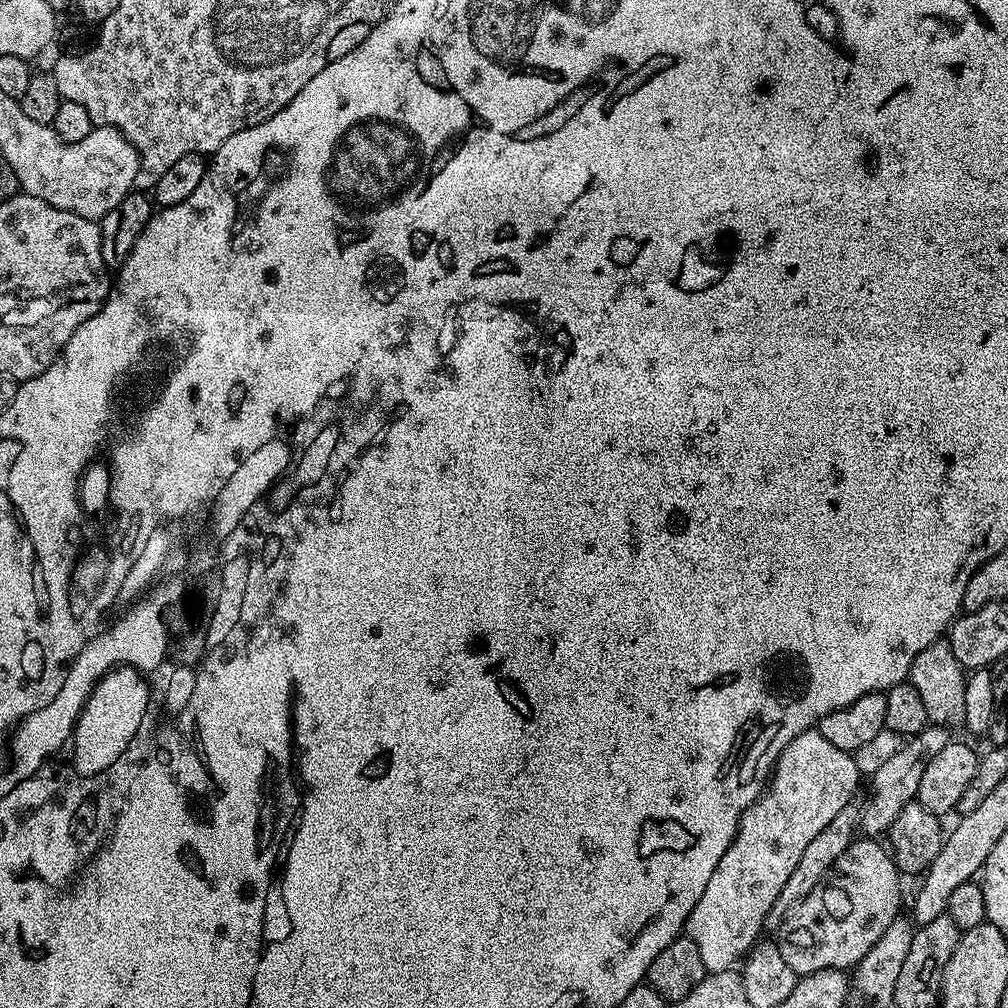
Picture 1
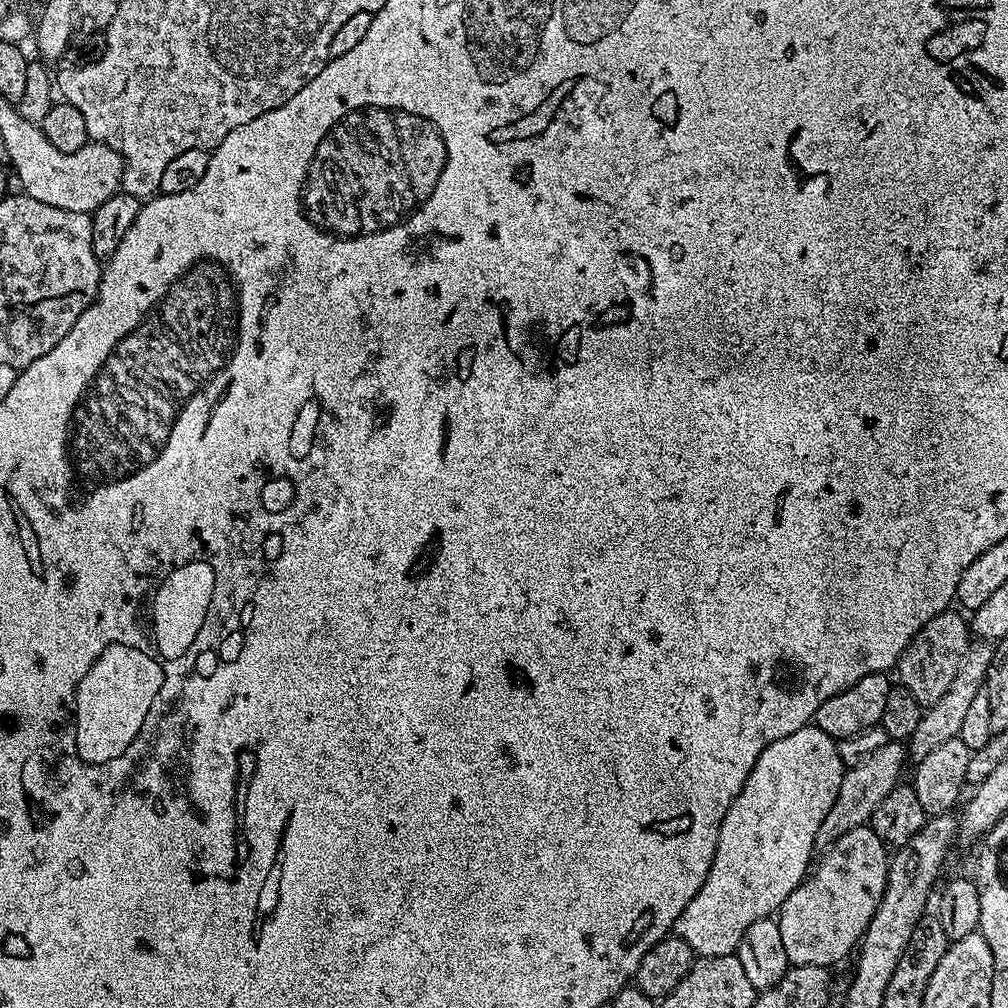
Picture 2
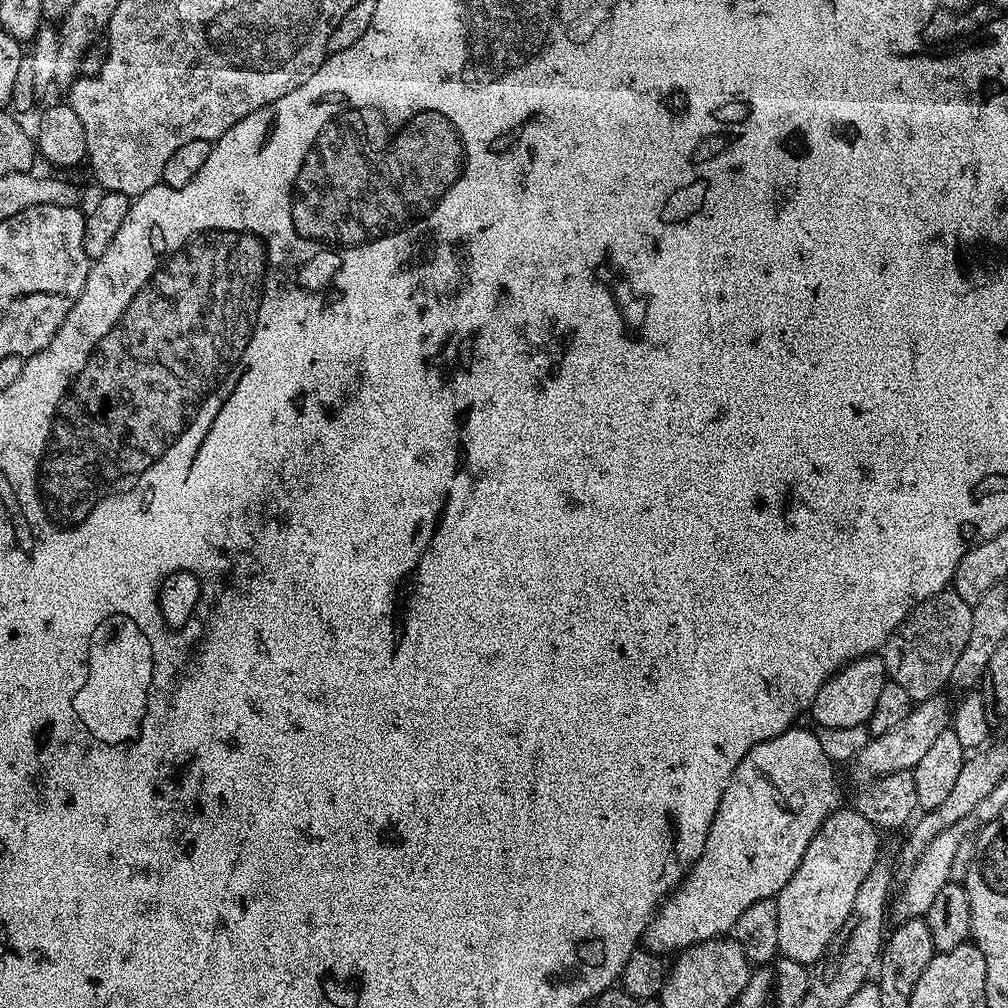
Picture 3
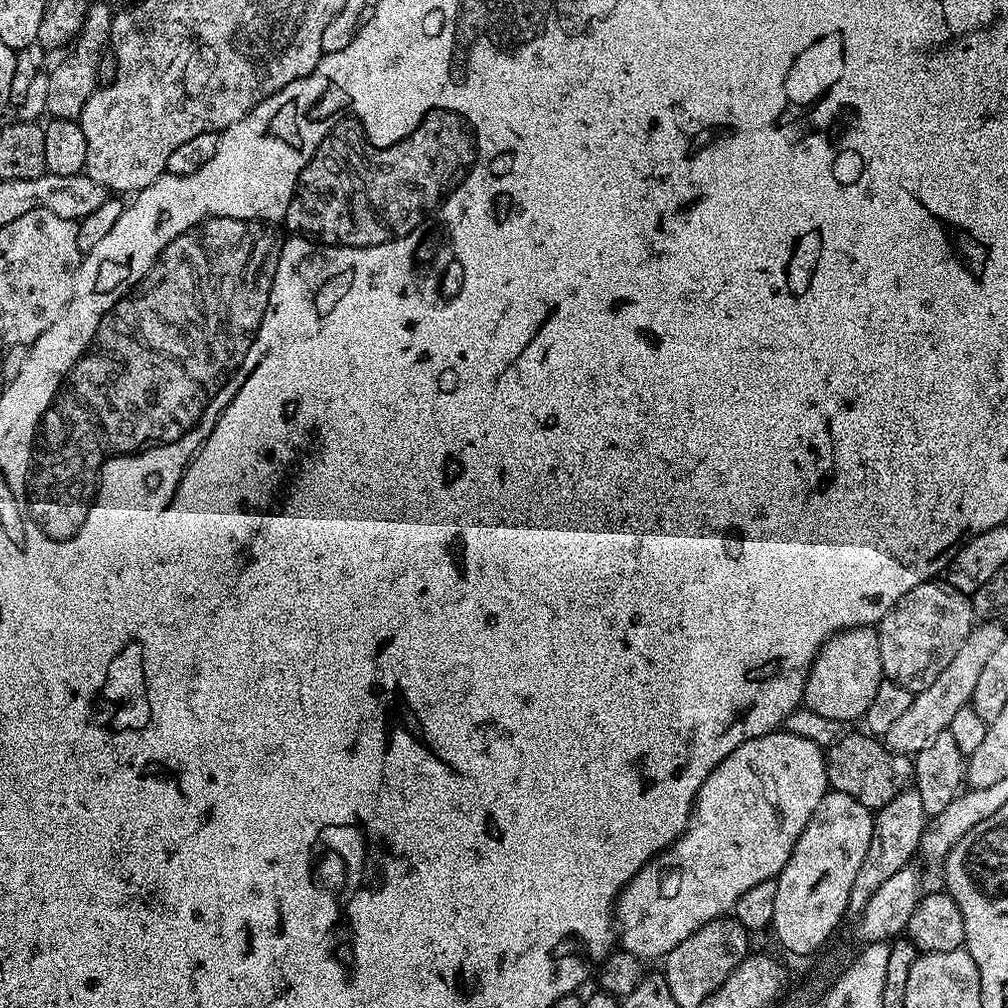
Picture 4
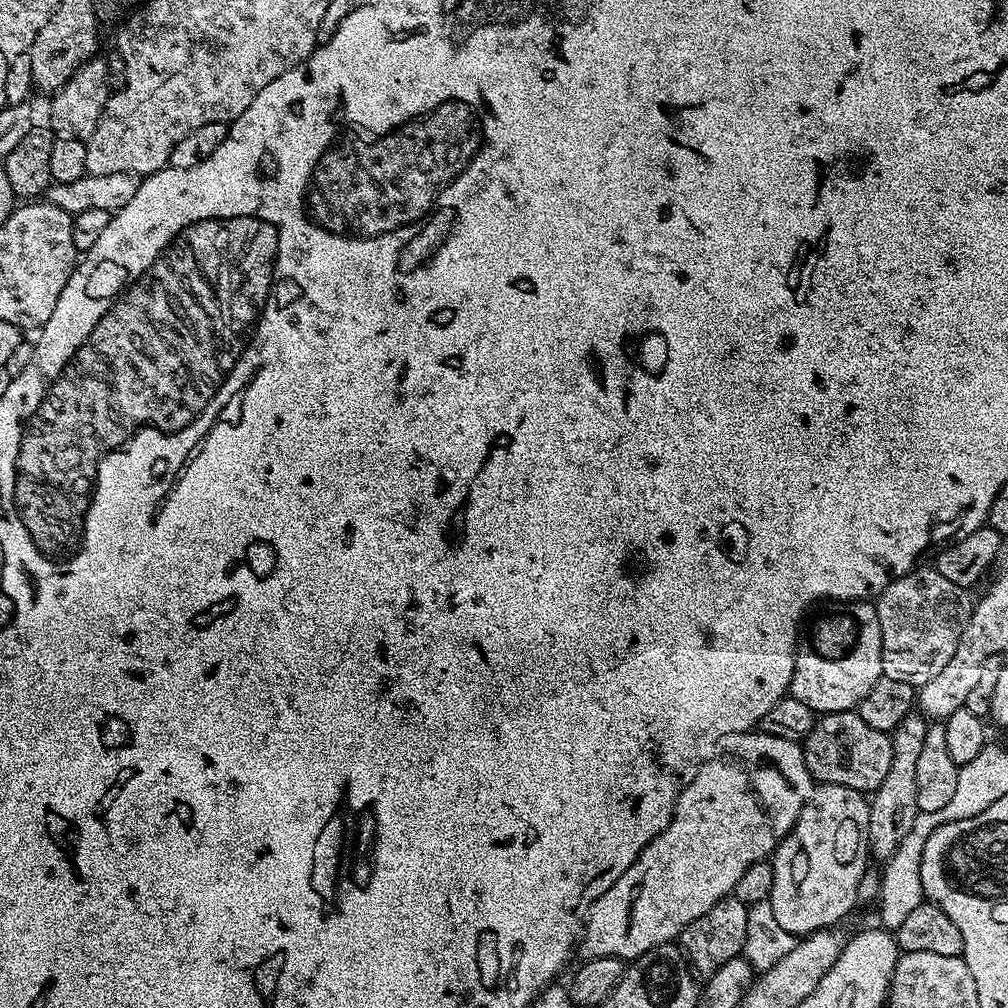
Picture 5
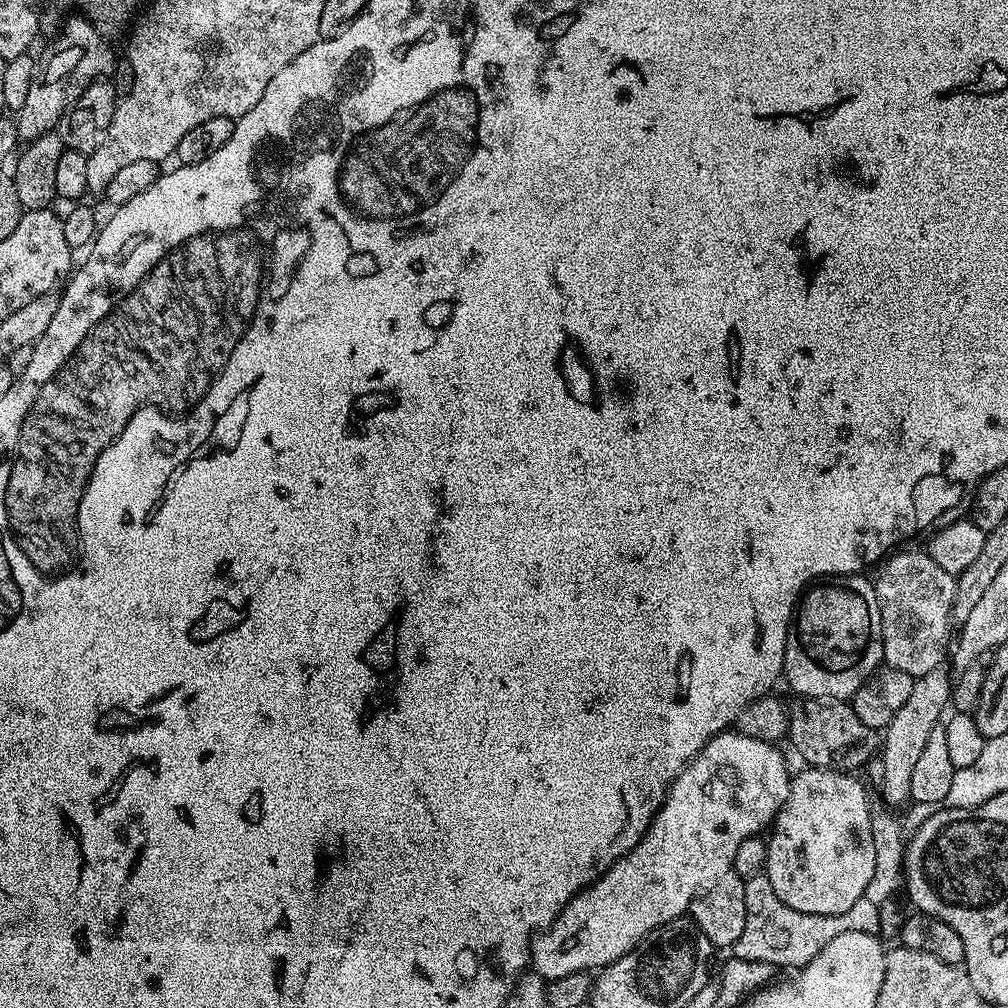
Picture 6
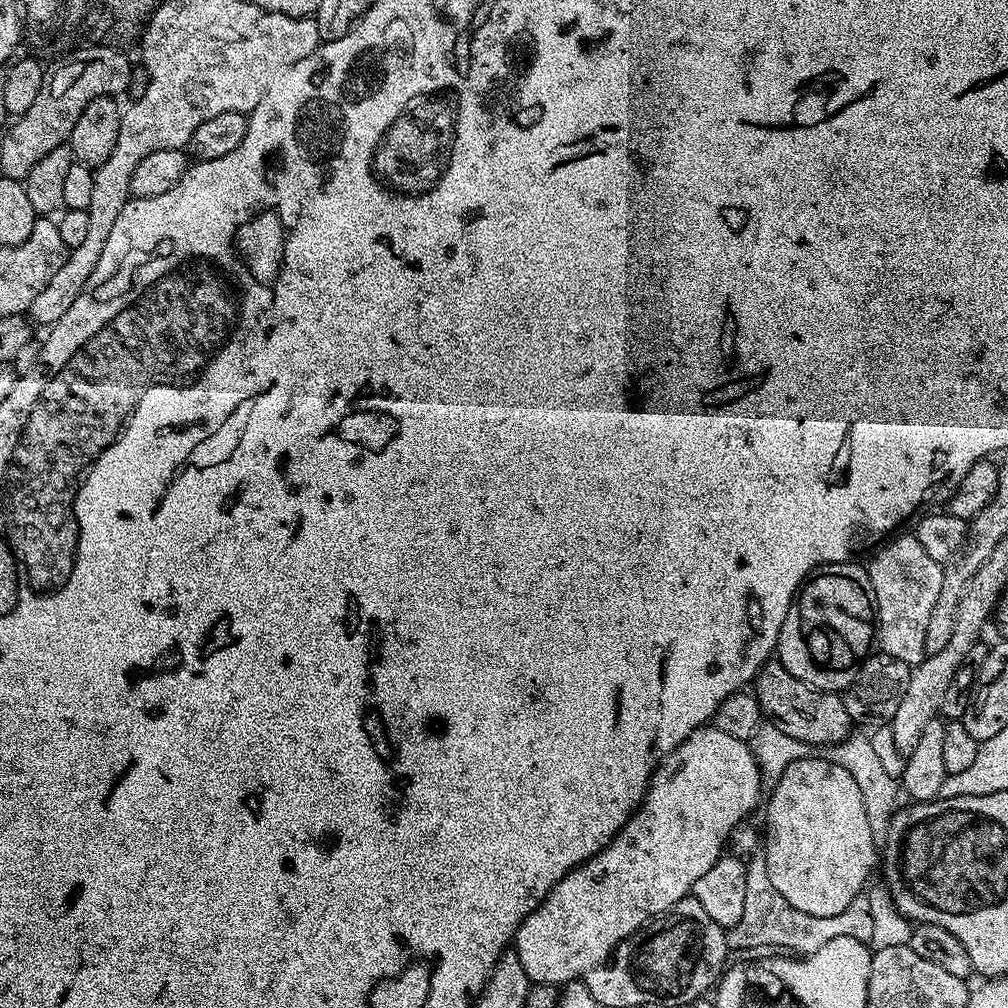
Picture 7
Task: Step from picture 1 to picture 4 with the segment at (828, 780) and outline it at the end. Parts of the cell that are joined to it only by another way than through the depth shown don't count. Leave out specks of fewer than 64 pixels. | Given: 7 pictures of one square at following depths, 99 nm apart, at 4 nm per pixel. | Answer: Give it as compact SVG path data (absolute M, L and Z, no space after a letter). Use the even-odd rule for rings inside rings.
M787 730L767 732L765 736L750 738L746 742L742 742L742 746L738 746L738 750L726 754L726 758L722 758L722 762L718 762L718 766L714 766L714 770L706 778L706 782L702 782L696 795L696 803L692 805L692 814L688 817L688 825L684 833L669 848L664 849L663 852L657 852L632 881L620 891L620 897L617 898L614 909L614 928L618 933L619 947L623 951L640 957L641 961L649 962L648 960L654 959L655 956L656 959L662 958L670 950L674 950L674 946L678 946L678 942L686 942L686 938L690 938L690 934L694 934L694 930L706 926L706 922L716 920L719 916L729 915L735 909L738 898L742 898L742 894L746 894L746 890L758 886L758 882L775 880L779 876L794 850L794 842L798 842L802 830L806 830L806 822L810 822L814 810L818 810L822 798L827 796L829 791L826 756L814 742L810 742L806 738L798 738Z

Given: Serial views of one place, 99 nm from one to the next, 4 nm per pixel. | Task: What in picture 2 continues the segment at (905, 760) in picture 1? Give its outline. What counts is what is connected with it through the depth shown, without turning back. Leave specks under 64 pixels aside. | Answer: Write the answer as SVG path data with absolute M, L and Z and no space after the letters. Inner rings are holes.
M969 643L966 654L954 674L954 682L950 682L946 694L942 694L942 698L938 698L936 704L927 705L921 711L918 730L914 730L911 740L906 744L907 755L911 759L913 756L913 761L919 762L922 758L926 758L926 754L930 754L930 750L942 746L942 742L950 742L959 737L962 721L964 721L970 701L974 699L974 694L978 694L985 687L993 651L991 643Z

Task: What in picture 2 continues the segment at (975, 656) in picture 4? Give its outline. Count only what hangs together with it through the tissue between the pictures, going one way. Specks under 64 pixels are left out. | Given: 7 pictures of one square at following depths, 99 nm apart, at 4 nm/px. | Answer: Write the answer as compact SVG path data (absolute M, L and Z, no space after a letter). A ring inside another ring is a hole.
M889 742L882 750L874 750L855 766L845 771L842 786L838 786L838 798L834 798L834 806L830 806L830 814L822 818L822 826L818 826L816 848L827 849L842 834L850 834L850 830L865 827L871 821L874 810L882 806L882 798L895 790L901 783L900 771L906 761L906 748L903 743Z

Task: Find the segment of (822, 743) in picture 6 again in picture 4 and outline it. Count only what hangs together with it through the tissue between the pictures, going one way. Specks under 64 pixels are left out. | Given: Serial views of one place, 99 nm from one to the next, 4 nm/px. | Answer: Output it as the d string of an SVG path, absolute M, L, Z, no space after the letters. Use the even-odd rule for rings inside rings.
M860 732L841 735L826 749L828 783L831 791L850 794L850 798L862 802L862 806L878 810L913 783L914 760L885 748L877 737Z

